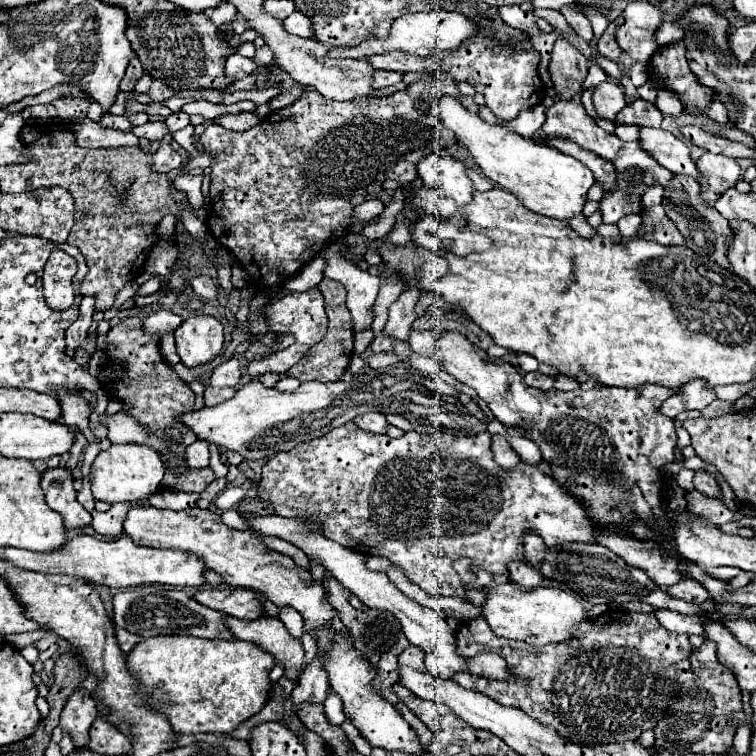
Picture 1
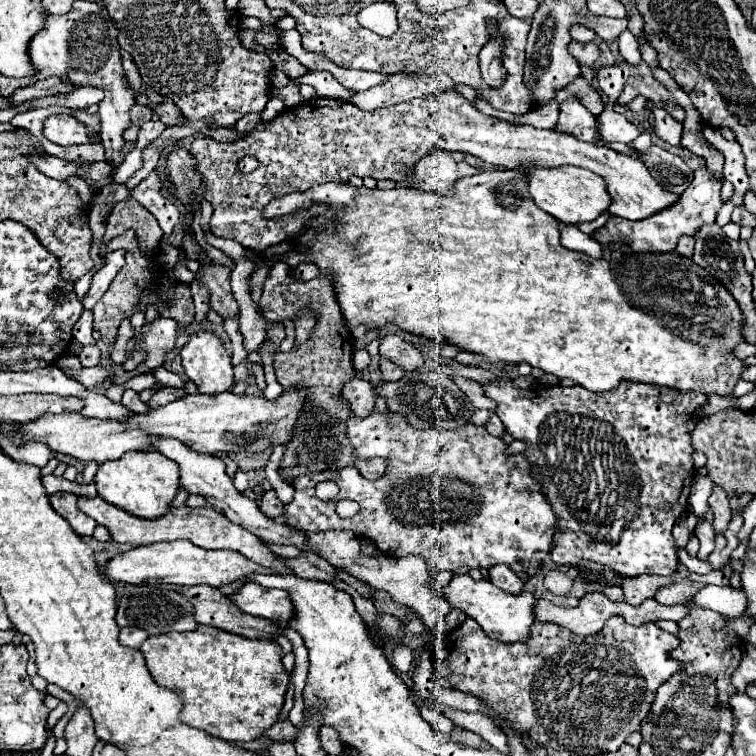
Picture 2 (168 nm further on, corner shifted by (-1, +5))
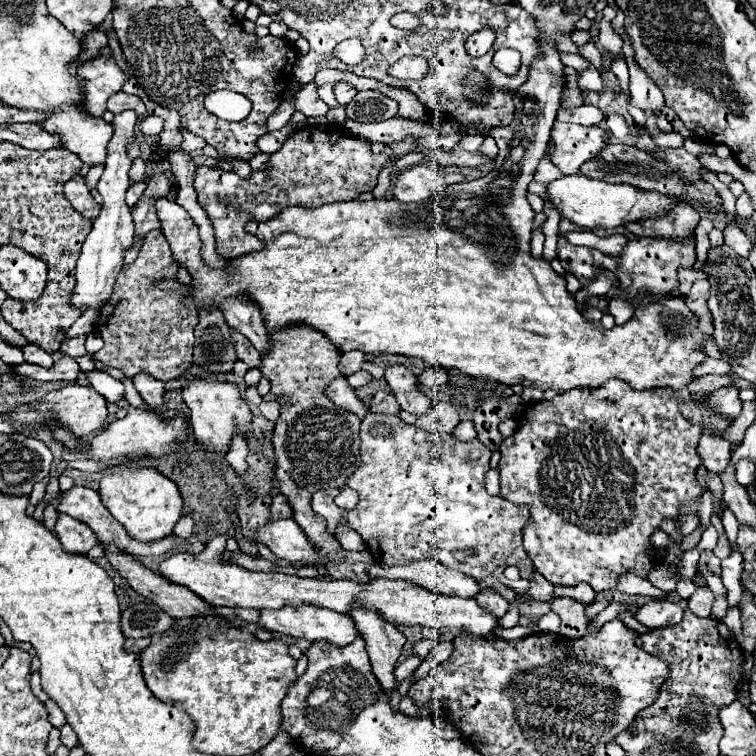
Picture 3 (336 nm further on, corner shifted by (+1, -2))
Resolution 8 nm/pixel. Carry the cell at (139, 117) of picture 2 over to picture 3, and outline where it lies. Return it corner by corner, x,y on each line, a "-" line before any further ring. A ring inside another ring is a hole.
149,116
149,118
143,118
139,120
139,130
145,134
145,136
157,136
163,132
163,120
159,116

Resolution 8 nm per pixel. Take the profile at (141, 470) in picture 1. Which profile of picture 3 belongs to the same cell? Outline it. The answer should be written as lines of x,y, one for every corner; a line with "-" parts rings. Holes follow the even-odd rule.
125,468
107,474
101,480
101,502
113,514
113,518
123,524
127,534
139,542
155,542
169,536
183,516
183,498
175,482
165,478
153,468

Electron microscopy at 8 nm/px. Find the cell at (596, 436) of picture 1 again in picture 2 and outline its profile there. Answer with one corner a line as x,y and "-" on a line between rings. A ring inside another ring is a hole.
501,373
497,381
483,383
483,391
485,391
485,395
489,399
493,399
497,403
495,413
503,421
505,429
513,435
513,439
521,439
521,441
527,443
525,455
531,461
531,473
543,485
543,493
551,501
551,507
553,507
553,511
557,515
557,531
555,531
553,549
551,549
551,557
553,557
553,561
557,565
577,565
581,559
585,559
585,561
593,559
597,563
609,565
613,571
617,571
617,573
621,573
625,577
637,577
641,573
673,575
677,571
679,559
677,559
677,547
675,547
671,529
673,529
675,521
689,507
687,499
689,499
689,489
691,489
691,483
693,483
693,459
691,459
693,447
691,447
691,439
689,439
689,427
685,425
685,415
695,413
695,409
701,407
707,401
707,397
703,393
679,391
679,389
647,385
647,383
635,383
635,381
621,381
621,385
617,389
611,389
611,391
605,391
605,393
595,393
595,391
583,389
581,385
575,385
575,387
557,385
557,387
531,391
531,389
515,387
513,379
509,375
505,375
505,373

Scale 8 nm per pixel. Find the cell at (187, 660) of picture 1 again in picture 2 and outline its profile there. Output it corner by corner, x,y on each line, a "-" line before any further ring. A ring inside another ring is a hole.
199,625
195,631
185,631
185,633
171,631
163,635
151,635
141,645
141,653
155,683
175,691
183,701
181,721
191,727
203,729
213,737
225,741
257,739
267,727
275,723
283,707
285,691
289,687
289,673
283,669
281,647
275,641
247,639
241,635
221,631
217,627

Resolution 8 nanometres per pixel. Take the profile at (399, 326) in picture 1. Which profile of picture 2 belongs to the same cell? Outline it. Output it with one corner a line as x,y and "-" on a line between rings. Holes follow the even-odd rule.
389,333
381,339
381,347
379,353
387,359
393,359
397,365
401,365
405,371
415,371
423,365
423,355
421,351
413,345
403,341
401,337

